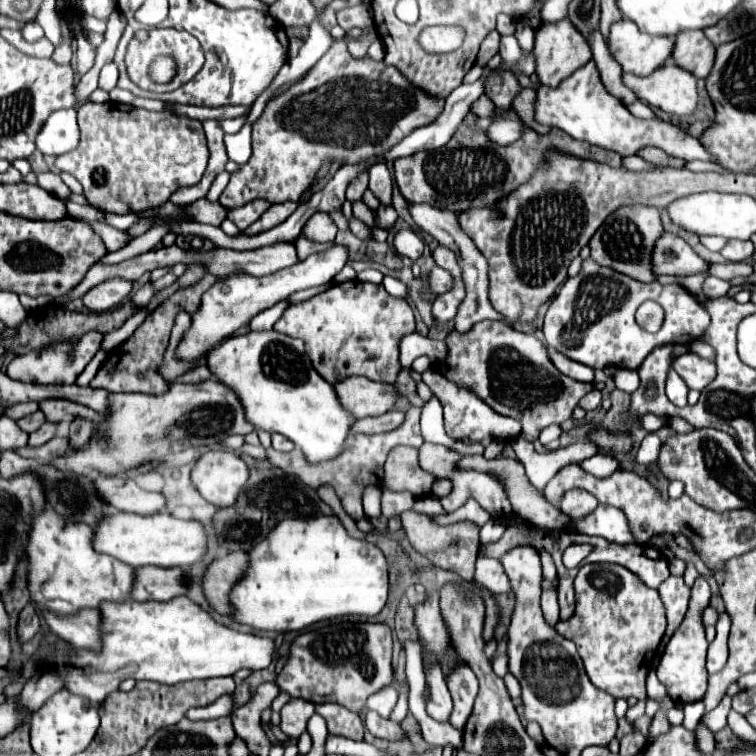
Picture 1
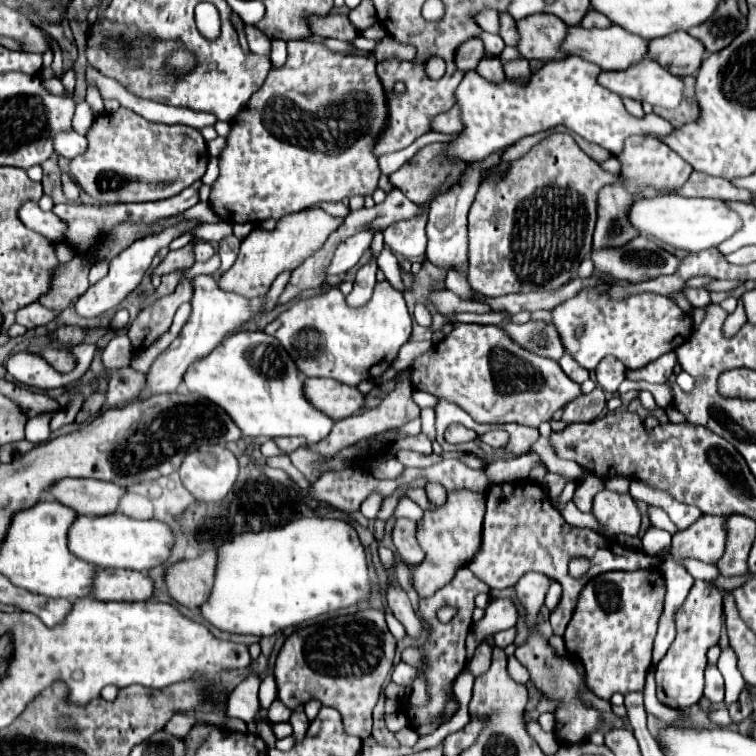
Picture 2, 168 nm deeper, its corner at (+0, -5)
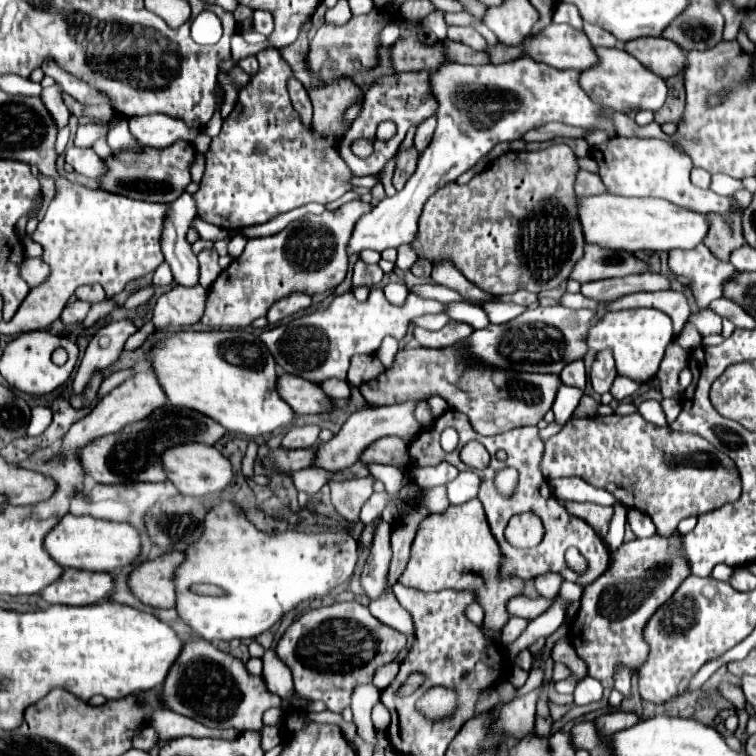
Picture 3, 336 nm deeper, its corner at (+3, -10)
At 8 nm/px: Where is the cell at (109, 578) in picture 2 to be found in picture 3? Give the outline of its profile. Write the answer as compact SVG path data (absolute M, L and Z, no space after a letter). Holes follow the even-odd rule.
M66 570L54 586L42 592L48 604L66 606L88 606L100 600L110 600L114 594L114 580L108 572L88 572L88 570Z

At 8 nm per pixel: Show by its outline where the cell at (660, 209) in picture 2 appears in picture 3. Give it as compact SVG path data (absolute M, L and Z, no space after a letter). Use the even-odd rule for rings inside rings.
M600 194L590 198L578 198L578 210L582 216L582 230L586 242L600 246L612 246L622 250L692 250L704 242L710 222L704 214L676 206L662 198L624 198L614 194Z

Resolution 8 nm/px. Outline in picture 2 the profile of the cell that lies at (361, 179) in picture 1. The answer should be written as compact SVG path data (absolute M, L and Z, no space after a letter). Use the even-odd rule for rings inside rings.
M299 39L299 41L287 41L287 61L283 67L271 67L265 83L257 93L253 93L253 99L247 101L247 105L233 117L231 131L227 135L227 145L219 155L219 177L211 185L211 197L209 205L211 209L219 215L221 221L227 223L255 223L255 221L265 221L265 219L281 219L289 213L303 211L317 201L341 201L345 197L353 195L373 195L377 181L379 181L379 167L377 167L377 157L373 155L373 145L377 135L381 133L385 119L387 119L387 103L385 103L385 91L381 87L381 81L375 73L375 59L373 57L355 57L355 55L341 55L333 53L325 45L309 39Z

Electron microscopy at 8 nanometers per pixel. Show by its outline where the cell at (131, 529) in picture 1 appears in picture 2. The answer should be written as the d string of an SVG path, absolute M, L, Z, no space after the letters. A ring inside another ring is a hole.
M121 513L85 517L77 515L73 527L69 527L69 551L97 567L113 569L133 569L147 571L163 561L167 561L175 537L165 523L159 521L139 521Z

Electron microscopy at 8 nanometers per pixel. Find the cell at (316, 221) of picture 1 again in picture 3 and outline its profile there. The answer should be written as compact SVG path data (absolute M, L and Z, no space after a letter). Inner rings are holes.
M354 200L334 212L304 216L274 236L248 240L242 256L232 260L208 290L206 312L201 319L205 329L246 328L256 318L264 316L268 308L290 290L308 290L308 294L318 294L336 288L346 278L346 242L350 240L352 228L360 216L370 210L371 204Z

